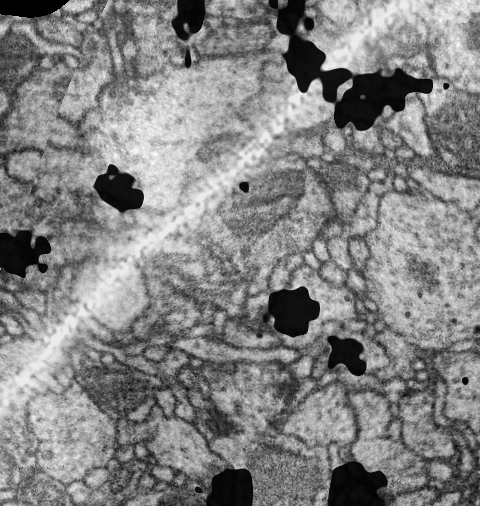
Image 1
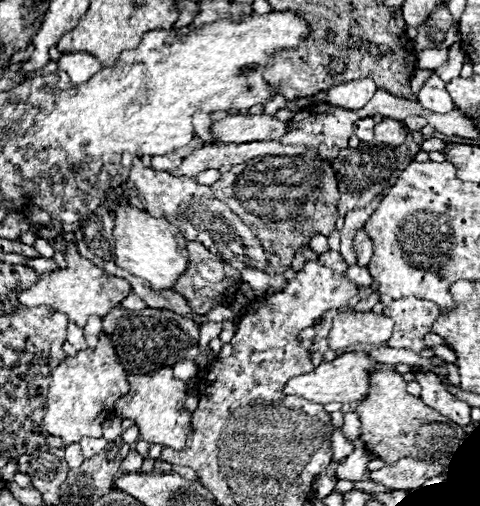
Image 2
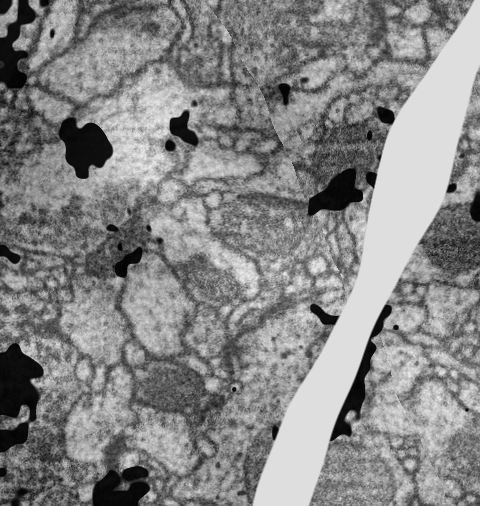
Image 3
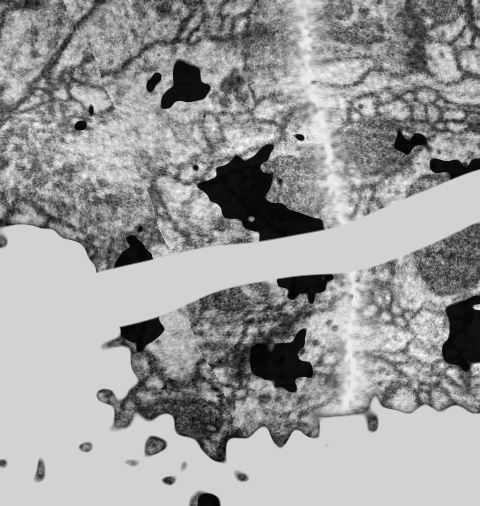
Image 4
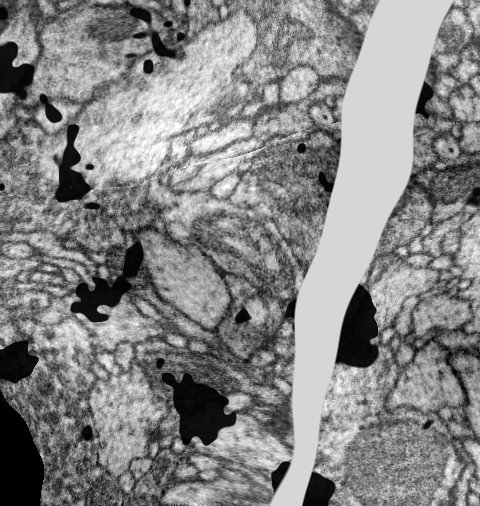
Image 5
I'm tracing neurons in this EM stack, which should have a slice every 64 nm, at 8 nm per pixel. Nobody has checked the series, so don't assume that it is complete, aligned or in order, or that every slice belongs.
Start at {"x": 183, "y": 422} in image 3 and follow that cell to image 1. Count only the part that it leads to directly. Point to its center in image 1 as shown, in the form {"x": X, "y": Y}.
{"x": 179, "y": 444}

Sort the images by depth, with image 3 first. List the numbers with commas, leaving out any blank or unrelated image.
3, 4, 2, 5, 1

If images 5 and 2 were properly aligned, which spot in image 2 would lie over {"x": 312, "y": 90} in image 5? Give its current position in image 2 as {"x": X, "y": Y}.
{"x": 365, "y": 104}

